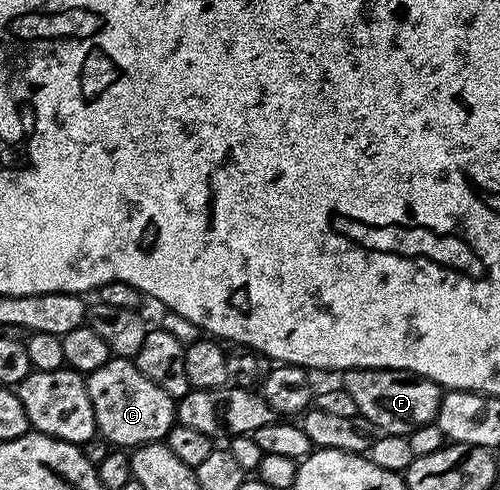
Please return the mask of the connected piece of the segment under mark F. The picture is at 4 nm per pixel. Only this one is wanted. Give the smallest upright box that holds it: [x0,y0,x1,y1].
[340,369,443,435]

